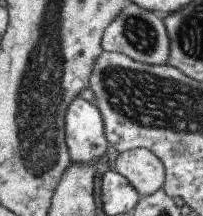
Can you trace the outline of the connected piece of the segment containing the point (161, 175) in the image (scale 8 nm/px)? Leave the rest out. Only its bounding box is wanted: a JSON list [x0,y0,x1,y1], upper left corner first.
[112,147,165,197]

